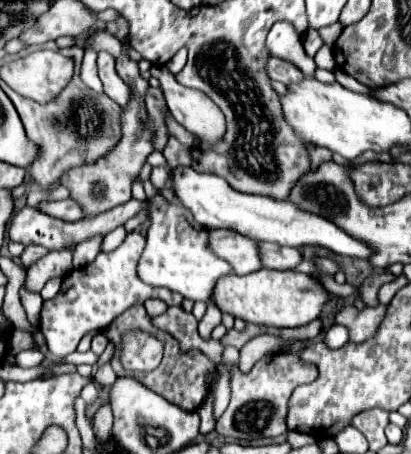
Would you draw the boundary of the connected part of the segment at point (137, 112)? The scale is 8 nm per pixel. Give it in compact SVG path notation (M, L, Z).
M122 53L120 59L116 61L116 71L132 91L128 107L122 109L122 139L114 147L112 153L100 157L92 165L80 165L80 167L70 169L64 175L64 181L62 181L62 185L70 189L72 199L76 199L82 205L82 209L88 213L88 217L94 217L96 213L102 213L102 211L108 211L116 205L126 203L130 199L132 179L140 173L146 157L154 151L154 135L152 135L150 127L146 125L148 111L146 111L146 105L144 105L144 95L146 95L150 85L148 85L146 79L142 79L136 61L128 59L126 53Z

